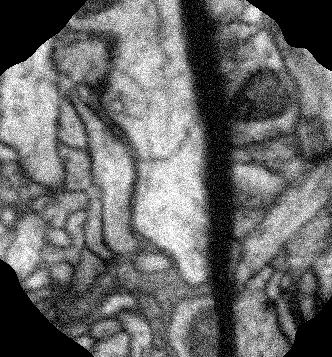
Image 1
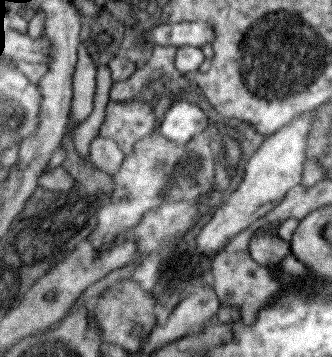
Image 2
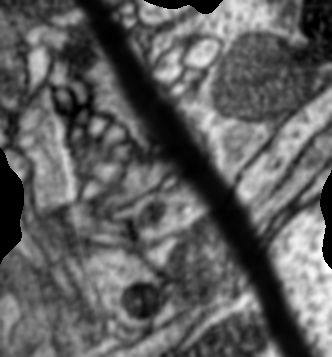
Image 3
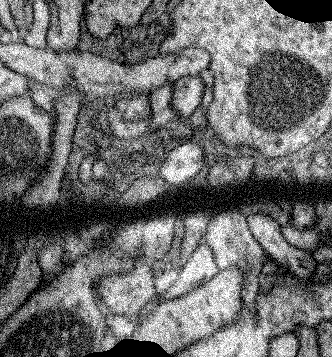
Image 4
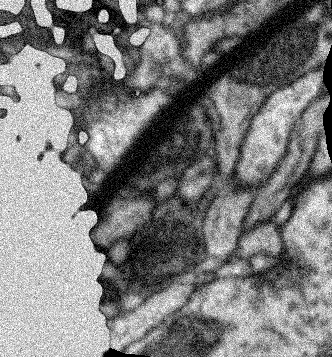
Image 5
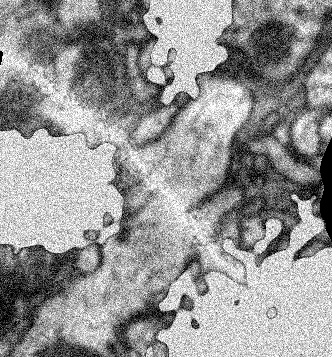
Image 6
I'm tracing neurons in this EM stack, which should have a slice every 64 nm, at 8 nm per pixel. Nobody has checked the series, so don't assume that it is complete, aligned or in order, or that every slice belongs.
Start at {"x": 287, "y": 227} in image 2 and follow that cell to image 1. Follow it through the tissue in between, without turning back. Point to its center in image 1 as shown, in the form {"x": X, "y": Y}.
{"x": 58, "y": 238}

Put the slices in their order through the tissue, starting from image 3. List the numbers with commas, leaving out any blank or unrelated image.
3, 5, 2, 4, 1, 6

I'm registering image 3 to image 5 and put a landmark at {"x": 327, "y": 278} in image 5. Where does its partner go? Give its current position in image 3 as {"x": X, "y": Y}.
{"x": 303, "y": 311}

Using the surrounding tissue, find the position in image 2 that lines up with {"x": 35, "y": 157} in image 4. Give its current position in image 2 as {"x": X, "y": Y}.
{"x": 33, "y": 130}

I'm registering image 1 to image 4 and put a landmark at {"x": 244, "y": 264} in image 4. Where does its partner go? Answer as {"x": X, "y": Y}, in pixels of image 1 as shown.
{"x": 45, "y": 168}

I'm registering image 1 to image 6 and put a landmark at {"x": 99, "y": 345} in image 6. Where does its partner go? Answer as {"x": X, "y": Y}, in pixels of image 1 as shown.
{"x": 105, "y": 19}

